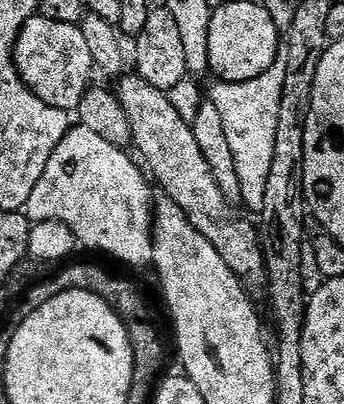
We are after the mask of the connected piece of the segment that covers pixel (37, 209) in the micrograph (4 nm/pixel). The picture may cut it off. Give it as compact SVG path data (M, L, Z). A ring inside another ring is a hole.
M80 124L74 125L63 136L63 140L59 140L55 152L51 152L51 160L47 160L47 168L43 168L43 176L39 176L39 184L35 184L31 200L27 200L24 213L30 223L62 221L63 224L70 226L71 232L82 247L85 245L89 250L110 254L111 257L118 258L129 266L148 267L153 261L155 190L146 171L125 154L128 153L122 147L107 144L107 140L103 140L96 132L91 132L91 128Z

